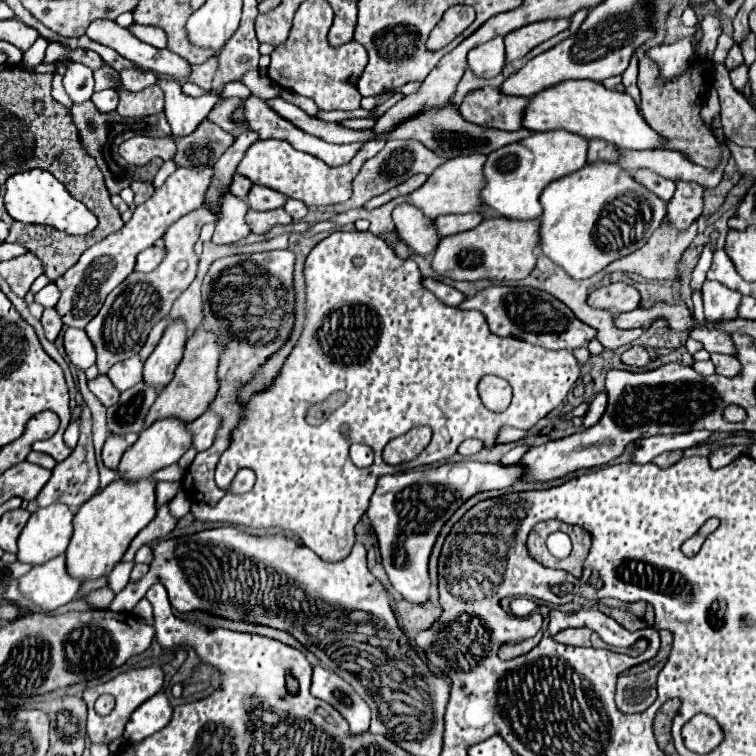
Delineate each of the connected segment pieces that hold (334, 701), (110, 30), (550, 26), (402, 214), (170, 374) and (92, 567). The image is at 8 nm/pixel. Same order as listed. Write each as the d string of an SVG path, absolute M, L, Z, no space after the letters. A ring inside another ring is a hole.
M314 666L310 692L314 698L320 698L320 700L332 704L348 720L352 734L362 734L370 728L368 704L338 674L332 674L330 670L326 670L322 666Z
M112 20L92 22L86 30L86 36L102 46L116 50L122 58L134 62L140 68L172 74L172 76L182 76L182 78L190 74L190 64L184 58L180 58L178 54L172 54L170 50L158 50L154 46L140 42L126 28L120 28Z
M560 18L560 20L540 20L540 22L532 22L526 24L518 30L512 30L504 36L506 42L506 62L524 58L534 46L538 46L540 42L564 32L570 28L570 20Z
M404 202L396 206L394 214L394 224L400 234L400 238L420 256L430 256L438 242L440 234L436 230L436 224L432 218L426 218L422 210L410 202Z
M172 320L168 324L160 344L148 356L148 360L144 362L142 378L148 386L152 386L156 390L162 390L164 386L170 384L170 380L174 378L174 370L176 370L176 366L182 358L184 342L186 342L184 324L180 320Z
M140 478L138 482L114 480L104 490L94 494L74 516L74 536L66 550L66 566L74 578L100 578L124 556L132 538L146 528L156 516L156 480Z

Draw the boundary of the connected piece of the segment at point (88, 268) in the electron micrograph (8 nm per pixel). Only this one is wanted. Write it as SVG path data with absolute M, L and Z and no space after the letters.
M178 168L144 204L134 208L134 216L128 220L114 234L106 236L104 240L90 246L80 260L56 280L56 286L60 288L62 296L56 304L58 314L62 316L62 322L72 328L86 328L86 324L98 314L102 308L106 296L134 270L136 256L144 248L150 248L158 238L162 238L164 230L182 218L184 214L198 210L206 202L206 192L212 184L212 170L206 168L202 172L190 170L190 168Z

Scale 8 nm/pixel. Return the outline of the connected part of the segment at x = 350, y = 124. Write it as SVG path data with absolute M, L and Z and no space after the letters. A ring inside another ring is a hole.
M358 118L358 120L346 120L342 122L342 126L350 128L350 130L370 130L374 126L372 118Z

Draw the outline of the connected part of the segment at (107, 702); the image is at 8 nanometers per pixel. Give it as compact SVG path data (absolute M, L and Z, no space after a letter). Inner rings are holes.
M102 694L96 700L96 712L98 714L110 714L112 712L112 706L114 706L114 698L110 694Z

